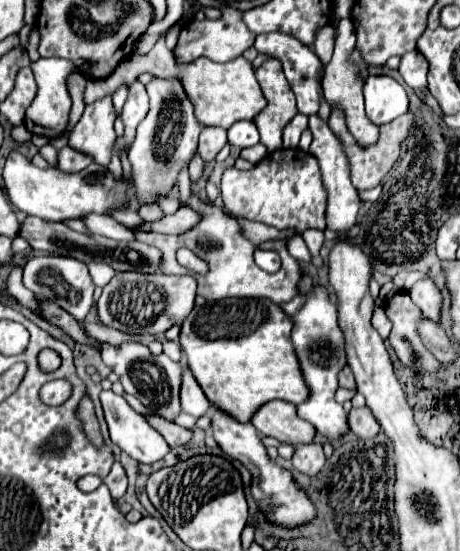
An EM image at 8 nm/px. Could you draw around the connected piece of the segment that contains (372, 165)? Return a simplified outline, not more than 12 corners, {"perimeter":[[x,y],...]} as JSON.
{"perimeter":[[332,110],[330,130],[342,142],[356,190],[378,186],[414,130],[410,112],[380,128],[380,140],[360,148],[344,114]]}

